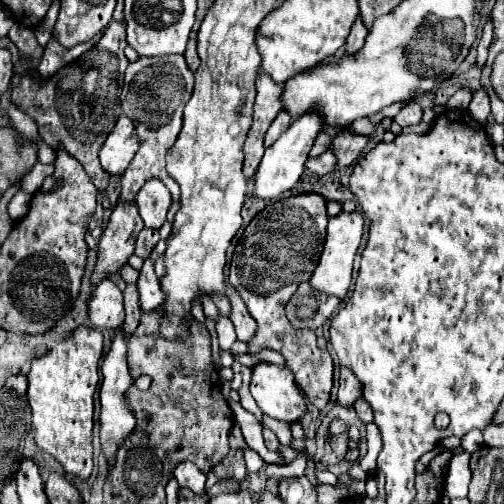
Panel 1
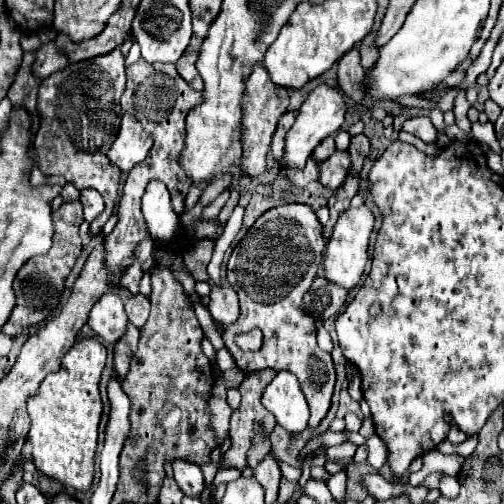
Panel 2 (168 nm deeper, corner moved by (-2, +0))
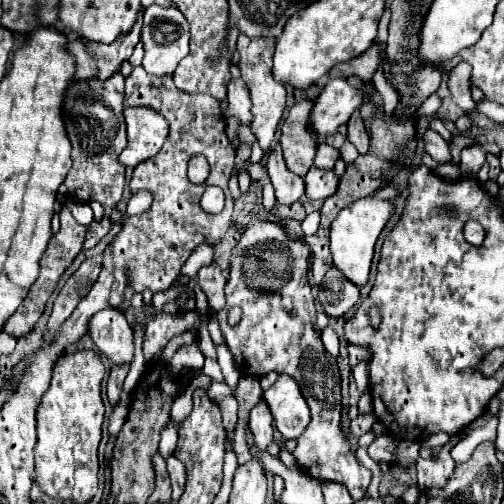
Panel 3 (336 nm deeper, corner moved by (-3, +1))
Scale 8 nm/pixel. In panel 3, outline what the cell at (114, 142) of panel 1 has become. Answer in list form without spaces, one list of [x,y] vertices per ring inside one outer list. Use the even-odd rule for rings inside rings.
[[[125,107],[123,115],[127,123],[129,143],[119,161],[127,167],[135,167],[159,153],[167,139],[169,127],[163,115],[151,111],[149,107]]]

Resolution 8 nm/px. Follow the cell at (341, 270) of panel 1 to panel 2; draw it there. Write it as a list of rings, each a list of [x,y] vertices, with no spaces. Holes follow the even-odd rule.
[[[366,206],[348,208],[338,218],[334,232],[326,244],[326,254],[324,254],[324,276],[330,282],[334,282],[346,290],[352,290],[358,284],[358,280],[366,268],[366,260],[368,260],[366,250],[368,250],[368,240],[370,240],[370,228],[374,228],[374,216]]]

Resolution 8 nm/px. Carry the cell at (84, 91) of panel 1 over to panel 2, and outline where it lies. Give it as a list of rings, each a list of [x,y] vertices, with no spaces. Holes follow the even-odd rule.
[[[116,48],[106,56],[76,62],[64,70],[54,72],[42,80],[38,90],[38,116],[42,122],[34,138],[38,166],[44,174],[64,176],[78,190],[96,188],[102,194],[106,210],[90,224],[92,234],[102,232],[102,226],[110,218],[114,200],[118,196],[120,168],[110,164],[106,152],[118,134],[118,124],[122,118],[120,96],[124,92],[124,84],[124,54],[120,48]]]

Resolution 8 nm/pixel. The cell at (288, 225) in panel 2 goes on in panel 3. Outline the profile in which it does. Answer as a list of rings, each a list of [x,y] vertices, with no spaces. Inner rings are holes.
[[[257,221],[253,227],[249,227],[243,235],[241,241],[235,245],[233,255],[231,255],[231,273],[229,281],[225,285],[225,309],[221,309],[215,317],[219,321],[219,327],[225,335],[225,343],[235,359],[235,365],[239,373],[243,375],[253,375],[253,377],[263,377],[269,371],[285,373],[291,375],[297,383],[299,389],[311,409],[311,423],[305,429],[305,433],[297,439],[297,447],[291,453],[299,465],[299,469],[319,481],[333,481],[341,483],[347,487],[349,495],[353,501],[363,499],[367,493],[367,487],[371,483],[371,471],[365,469],[347,441],[345,431],[341,429],[341,379],[339,379],[339,369],[337,369],[337,359],[329,355],[321,343],[321,331],[317,329],[317,317],[315,317],[315,299],[311,295],[311,287],[307,283],[309,275],[309,247],[305,241],[291,241],[283,227],[279,223],[271,221]],[[229,307],[241,307],[243,309],[243,319],[239,325],[231,327],[227,323],[227,311]]]

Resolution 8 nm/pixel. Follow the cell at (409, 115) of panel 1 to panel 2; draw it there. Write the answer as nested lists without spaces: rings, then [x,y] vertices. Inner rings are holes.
[[[424,114],[406,118],[404,130],[410,132],[410,134],[416,134],[416,136],[422,138],[424,142],[436,142],[436,128],[434,128],[432,120],[430,120],[428,116],[424,116]]]

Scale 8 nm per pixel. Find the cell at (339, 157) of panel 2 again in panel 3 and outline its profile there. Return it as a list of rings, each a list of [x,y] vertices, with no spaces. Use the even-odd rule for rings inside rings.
[[[311,167],[309,173],[305,175],[305,195],[309,201],[327,199],[337,191],[337,183],[339,181],[335,179],[333,171]]]

